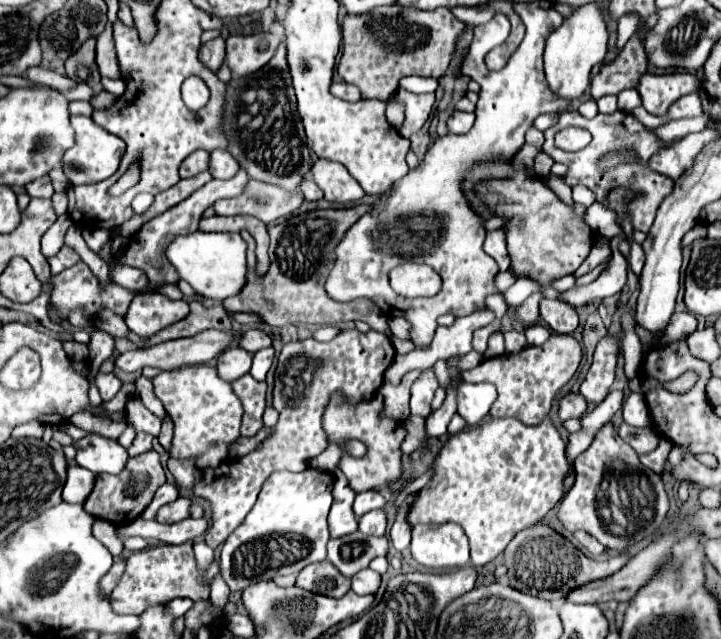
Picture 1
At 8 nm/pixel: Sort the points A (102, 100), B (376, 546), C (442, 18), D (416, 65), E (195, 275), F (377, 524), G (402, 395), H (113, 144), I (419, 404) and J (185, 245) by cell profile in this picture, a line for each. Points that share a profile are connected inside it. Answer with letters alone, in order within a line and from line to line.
A
B
C D
E J
F
G
H
I

